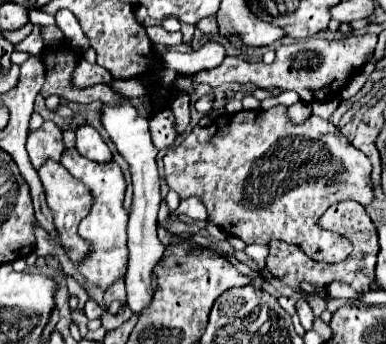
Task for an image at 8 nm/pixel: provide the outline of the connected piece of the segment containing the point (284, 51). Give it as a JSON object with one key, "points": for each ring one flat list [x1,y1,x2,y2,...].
{"points":[[353,35,353,37,345,37,337,41,311,37,305,41,293,41,289,45,281,45,271,65,263,61,249,63,239,57,225,57,225,61,219,67,195,73,191,79,195,83,209,83,213,87,219,87,223,83,253,83,255,87,261,87,261,89,267,89,267,87,279,87,283,91,293,89,299,93,299,97,305,103,311,103,313,99,323,101,325,93,333,93,335,83,337,83,337,93,339,93,341,87,347,83,347,75,353,69,361,67,365,53,367,53,367,35,359,35,359,37]]}

